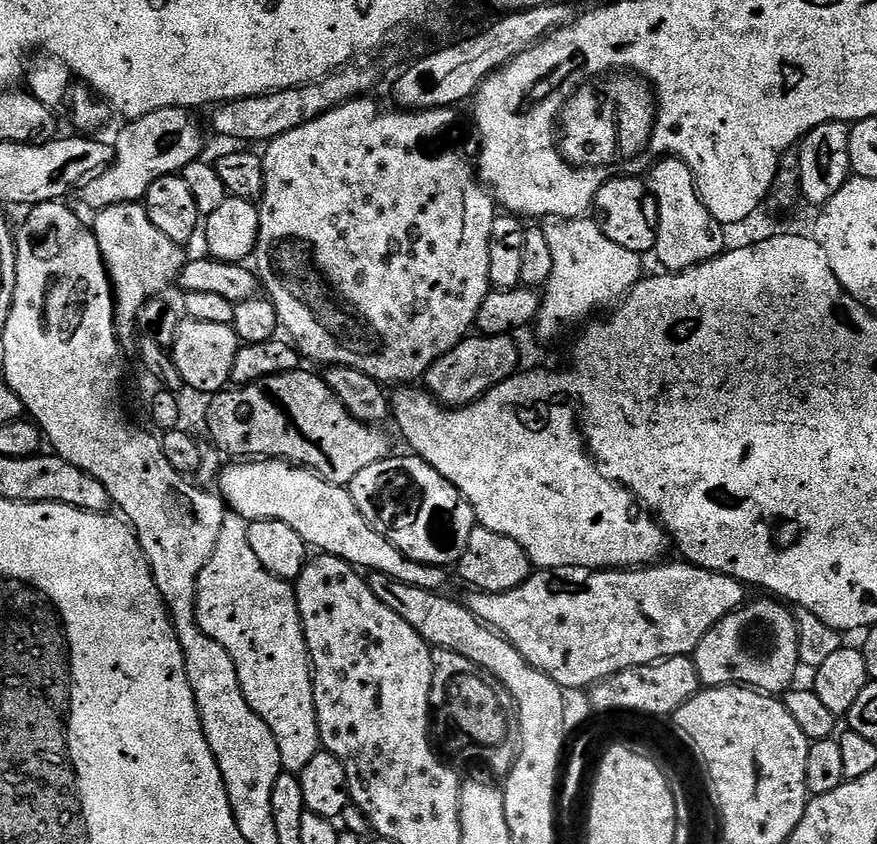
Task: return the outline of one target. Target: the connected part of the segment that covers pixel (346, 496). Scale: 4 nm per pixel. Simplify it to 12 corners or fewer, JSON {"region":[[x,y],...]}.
{"region":[[287,460],[220,476],[245,522],[286,522],[317,553],[437,594],[441,565],[402,554],[345,485]]}

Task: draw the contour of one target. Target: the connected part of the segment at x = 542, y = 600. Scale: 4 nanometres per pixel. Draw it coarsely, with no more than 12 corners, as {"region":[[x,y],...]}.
{"region":[[546,568],[468,611],[565,690],[692,656],[745,585]]}

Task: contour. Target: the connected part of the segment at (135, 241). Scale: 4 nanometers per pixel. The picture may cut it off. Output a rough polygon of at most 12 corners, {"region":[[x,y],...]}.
{"region":[[143,203],[95,213],[121,345],[186,263]]}

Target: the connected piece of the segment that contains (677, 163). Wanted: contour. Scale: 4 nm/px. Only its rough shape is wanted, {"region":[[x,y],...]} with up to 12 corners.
{"region":[[660,158],[646,175],[656,199],[665,273],[726,250],[725,225],[706,210],[684,160]]}

